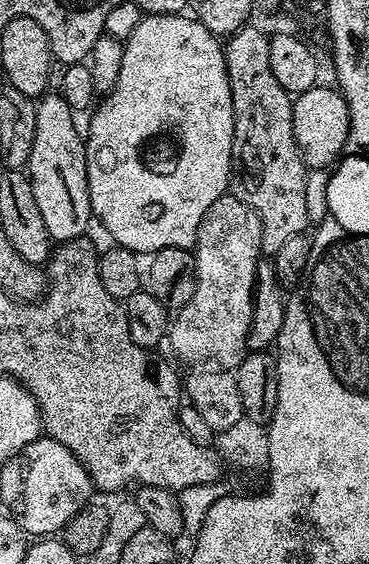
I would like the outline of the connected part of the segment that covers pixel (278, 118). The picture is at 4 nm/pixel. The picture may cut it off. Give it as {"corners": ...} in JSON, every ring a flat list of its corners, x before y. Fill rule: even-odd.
{"corners":[[246,24,228,35,223,46,235,112,235,136,233,137,235,173,231,178,231,190,239,200,245,202,257,213,261,221,262,255,275,256,279,248,283,248,284,242,291,240,291,236,306,233,310,225,305,183,307,167,301,159,293,131,293,98,285,91,283,84,275,80,275,74,271,72,270,35,264,34,259,27,253,25]]}

